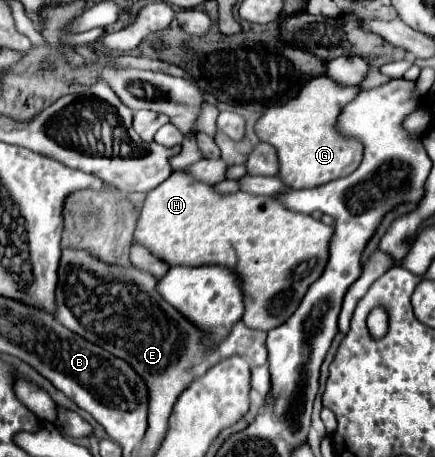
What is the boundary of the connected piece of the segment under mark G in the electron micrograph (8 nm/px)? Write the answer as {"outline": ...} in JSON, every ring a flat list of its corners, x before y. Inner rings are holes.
{"outline":[[326,76,308,80,288,104,268,108,256,122,254,132,260,142,268,142,278,152,278,176,288,188,314,188,324,182,344,178,354,172,362,160,362,146,356,140,346,140,334,130,336,116,342,106,358,94,356,86,338,86]]}

